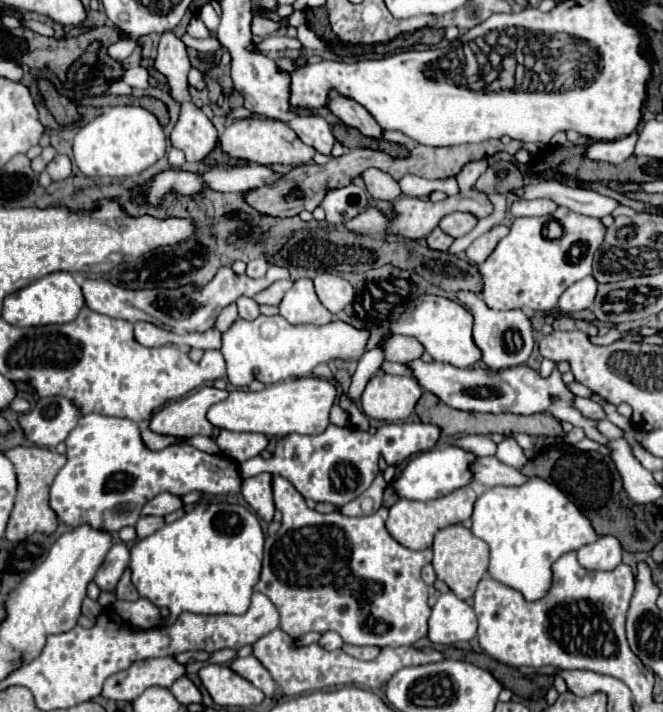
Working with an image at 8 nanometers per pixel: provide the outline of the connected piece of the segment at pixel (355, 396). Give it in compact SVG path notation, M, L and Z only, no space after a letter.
M376 345L374 349L366 351L366 353L360 357L358 367L356 367L356 371L352 373L352 383L350 383L350 389L348 389L348 399L350 399L350 403L356 403L356 401L360 399L360 395L362 395L362 391L364 391L368 379L374 377L374 375L380 371L382 363L384 363L384 349L382 349L380 345Z

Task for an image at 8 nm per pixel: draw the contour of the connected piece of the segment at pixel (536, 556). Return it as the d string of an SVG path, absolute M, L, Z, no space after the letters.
M530 477L518 487L488 487L474 503L472 533L490 545L490 575L520 591L528 601L544 597L552 585L550 565L564 553L598 539L590 521L552 483Z

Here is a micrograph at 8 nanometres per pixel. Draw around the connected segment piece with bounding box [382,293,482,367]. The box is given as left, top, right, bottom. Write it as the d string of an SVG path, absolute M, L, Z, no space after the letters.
M424 293L406 305L406 311L402 311L402 315L390 325L382 341L392 335L416 337L426 347L426 351L434 357L434 361L450 363L454 367L470 367L482 357L480 349L472 341L472 325L474 325L472 313L466 311L458 301Z

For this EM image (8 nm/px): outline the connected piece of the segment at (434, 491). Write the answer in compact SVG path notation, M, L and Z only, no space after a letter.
M434 447L430 451L418 453L412 457L404 469L400 471L398 479L392 479L390 487L400 499L412 499L412 501L432 501L438 497L444 497L452 493L454 489L460 489L472 481L472 473L468 465L472 463L474 455L456 447Z

